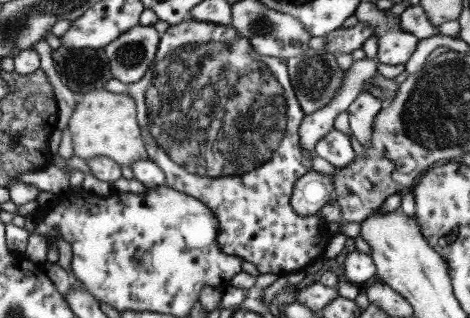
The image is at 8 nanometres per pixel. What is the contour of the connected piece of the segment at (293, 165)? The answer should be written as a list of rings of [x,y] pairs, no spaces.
[[[184,19],[178,25],[168,26],[160,35],[152,63],[148,65],[148,69],[139,81],[123,84],[118,79],[110,79],[103,90],[109,93],[128,95],[134,101],[136,122],[141,132],[147,159],[156,163],[164,172],[164,185],[190,197],[195,197],[213,214],[218,223],[216,246],[222,255],[242,257],[244,261],[252,263],[258,273],[272,273],[277,276],[304,271],[307,265],[323,257],[324,247],[326,247],[328,239],[333,237],[326,230],[327,223],[320,218],[318,212],[311,215],[310,218],[299,217],[290,205],[290,195],[294,182],[311,169],[311,160],[310,156],[305,155],[299,146],[297,129],[305,114],[300,110],[295,99],[285,59],[257,54],[252,49],[248,39],[246,37],[241,38],[238,31],[230,25],[214,25],[206,21]]]

